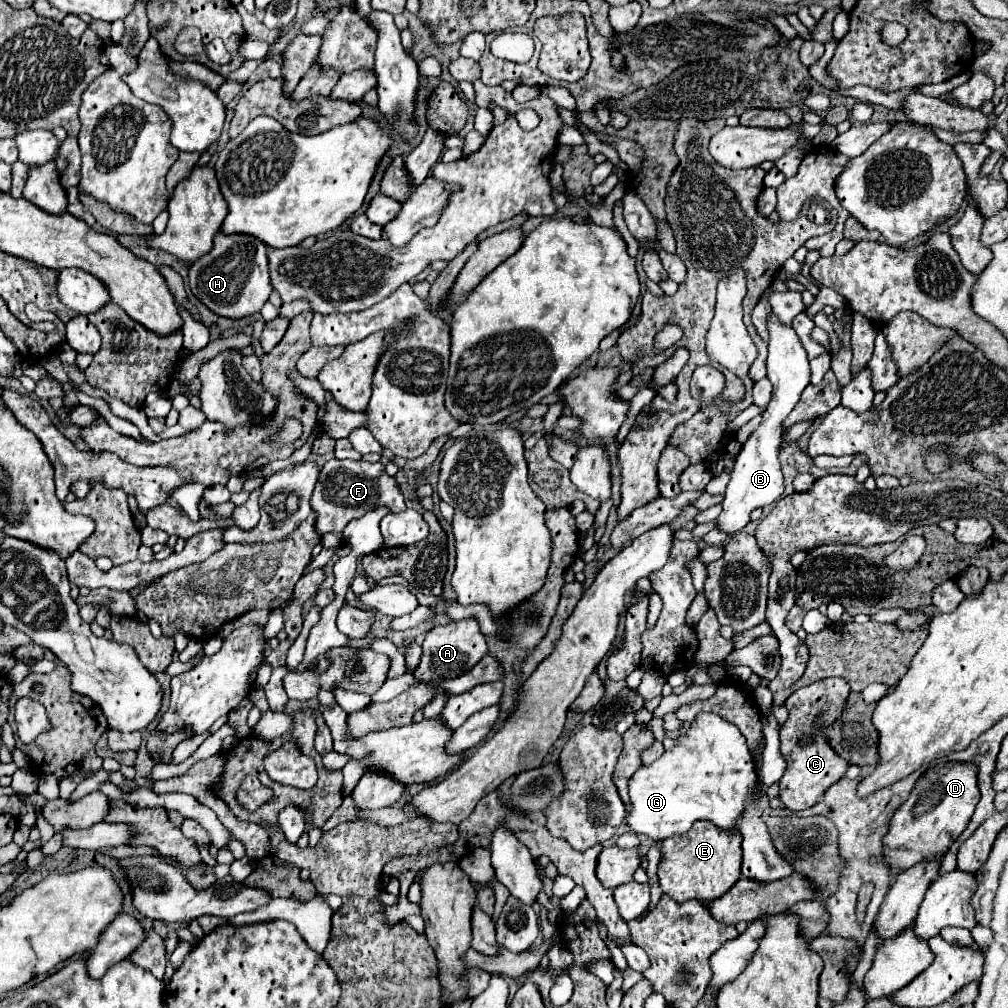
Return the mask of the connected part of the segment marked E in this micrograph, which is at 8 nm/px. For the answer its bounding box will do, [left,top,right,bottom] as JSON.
[658,822,742,904]

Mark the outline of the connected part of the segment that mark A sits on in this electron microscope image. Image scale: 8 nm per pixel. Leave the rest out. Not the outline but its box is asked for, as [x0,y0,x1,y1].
[414,618,488,682]

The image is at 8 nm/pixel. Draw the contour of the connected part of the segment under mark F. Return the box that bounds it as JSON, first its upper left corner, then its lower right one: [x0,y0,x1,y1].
[310,460,406,536]

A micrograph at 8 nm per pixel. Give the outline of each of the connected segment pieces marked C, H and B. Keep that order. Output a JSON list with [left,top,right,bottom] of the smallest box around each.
[[780,678,850,812],[190,234,272,318],[718,314,810,532]]

